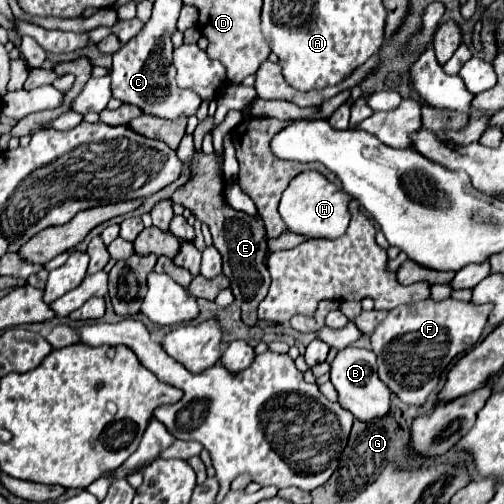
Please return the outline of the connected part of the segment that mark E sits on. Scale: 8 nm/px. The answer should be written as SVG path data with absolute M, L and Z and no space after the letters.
M194 150L192 160L190 160L190 180L174 192L172 200L176 204L190 208L200 222L206 222L210 226L214 246L220 250L222 260L224 260L224 274L230 280L230 288L234 292L236 302L242 306L242 320L248 326L254 326L258 320L256 308L268 294L268 286L270 286L270 274L266 268L266 256L268 256L266 226L262 224L262 218L258 214L248 216L228 206L224 198L222 166L224 166L222 154L216 154L216 152L206 154L202 150Z

